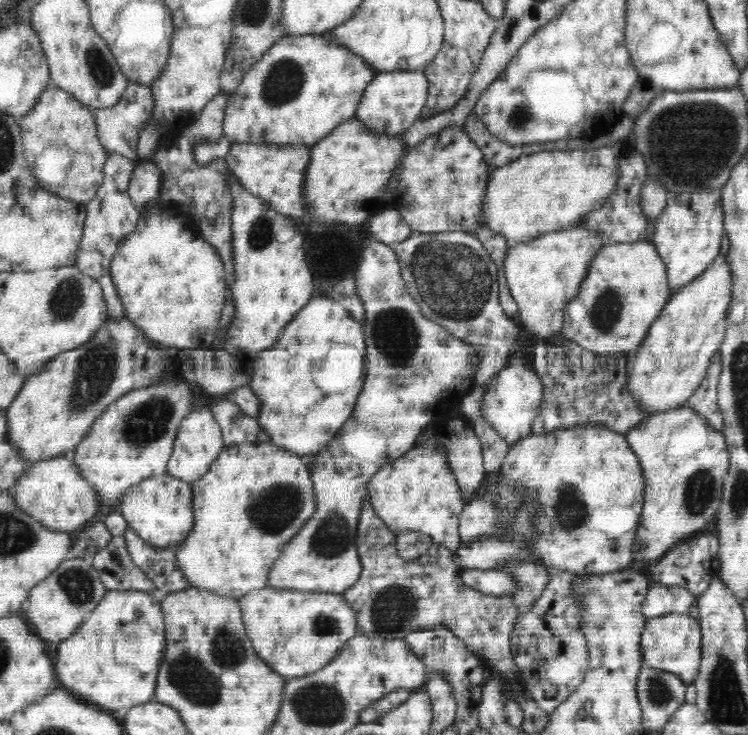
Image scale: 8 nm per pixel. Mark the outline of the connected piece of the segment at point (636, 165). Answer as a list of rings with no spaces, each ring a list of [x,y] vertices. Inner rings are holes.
[[[636,150],[627,152],[627,155],[620,160],[619,170],[621,176],[616,191],[606,198],[604,206],[584,216],[579,226],[586,227],[598,235],[602,234],[604,241],[608,243],[646,241],[652,229],[649,227],[649,219],[640,207],[640,194],[648,174],[642,153]]]

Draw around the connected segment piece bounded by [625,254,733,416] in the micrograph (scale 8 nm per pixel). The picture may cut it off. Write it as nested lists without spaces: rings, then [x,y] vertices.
[[[719,254],[694,282],[673,294],[650,326],[644,342],[625,355],[628,391],[638,399],[640,409],[646,416],[686,405],[690,396],[702,384],[710,363],[717,359],[719,346],[725,337],[726,314],[732,298],[732,271],[726,258],[727,255]]]

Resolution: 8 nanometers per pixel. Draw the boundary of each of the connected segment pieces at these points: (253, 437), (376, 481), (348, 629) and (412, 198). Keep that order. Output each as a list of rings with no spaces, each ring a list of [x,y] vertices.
[[[230,400],[217,401],[210,407],[214,419],[220,425],[226,447],[233,447],[245,442],[257,441],[262,429],[255,417],[248,416]]]
[[[434,436],[414,446],[394,462],[374,473],[367,486],[368,501],[392,534],[400,531],[425,532],[434,543],[455,551],[460,545],[459,516],[464,502],[452,467]]]
[[[259,588],[238,600],[246,635],[261,660],[287,678],[316,672],[331,662],[357,636],[357,616],[342,593],[290,592]]]
[[[446,127],[430,135],[406,153],[401,164],[400,184],[391,196],[391,205],[412,231],[439,233],[483,227],[482,204],[491,168],[463,127]]]

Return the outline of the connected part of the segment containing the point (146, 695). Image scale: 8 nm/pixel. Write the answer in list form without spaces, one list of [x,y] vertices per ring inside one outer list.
[[[116,590],[107,591],[100,604],[90,612],[80,627],[70,636],[62,641],[56,654],[56,664],[54,672],[56,685],[64,689],[72,690],[72,694],[78,700],[92,702],[94,706],[102,706],[109,710],[120,710],[152,701],[155,696],[155,689],[158,676],[148,676],[142,674],[134,666],[126,666],[116,662],[114,652],[120,650],[116,648],[116,642],[108,642],[108,630],[120,632],[126,626],[126,620],[136,620],[136,616],[146,622],[146,624],[162,624],[163,614],[161,609],[160,597],[149,592],[138,590]]]

